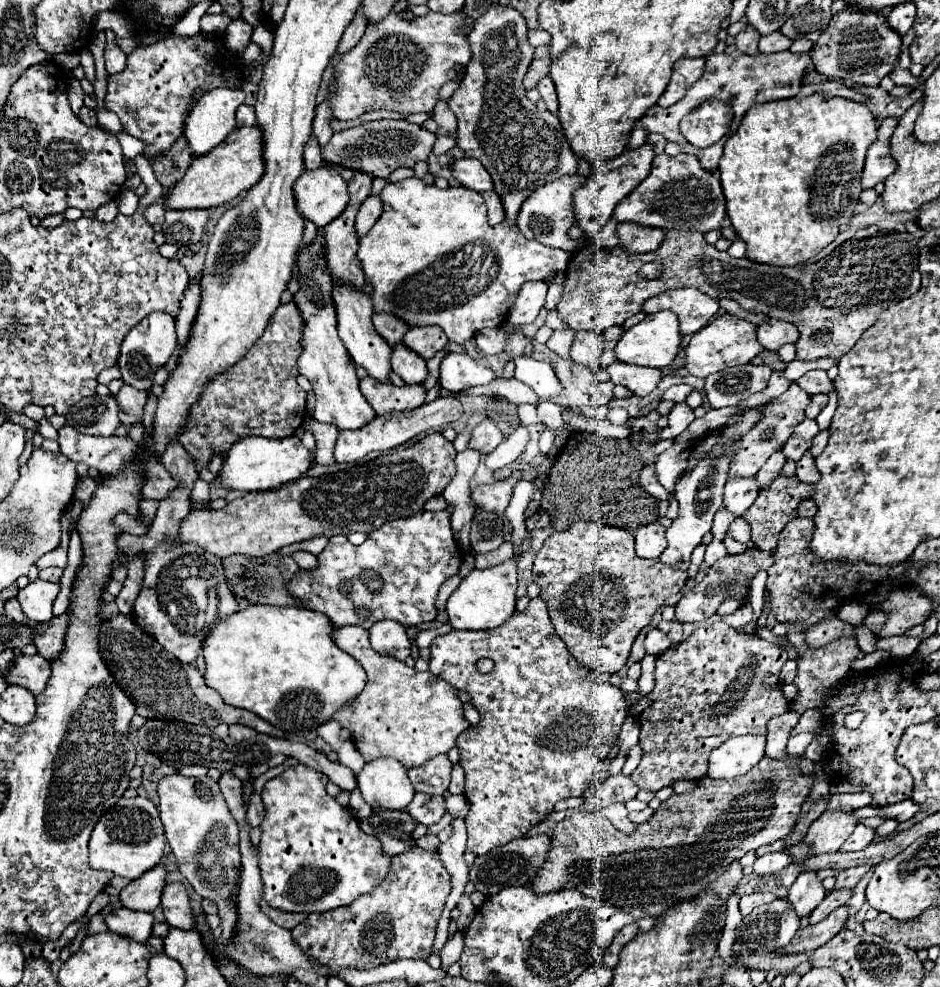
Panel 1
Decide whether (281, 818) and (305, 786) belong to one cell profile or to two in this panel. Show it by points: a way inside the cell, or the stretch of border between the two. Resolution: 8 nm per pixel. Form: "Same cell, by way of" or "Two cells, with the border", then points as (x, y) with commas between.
Same cell, by way of (290, 795)

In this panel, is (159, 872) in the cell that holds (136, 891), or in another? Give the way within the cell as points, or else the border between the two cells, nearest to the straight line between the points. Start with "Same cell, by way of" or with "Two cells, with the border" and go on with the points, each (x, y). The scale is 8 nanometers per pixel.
Same cell, by way of (147, 884)

